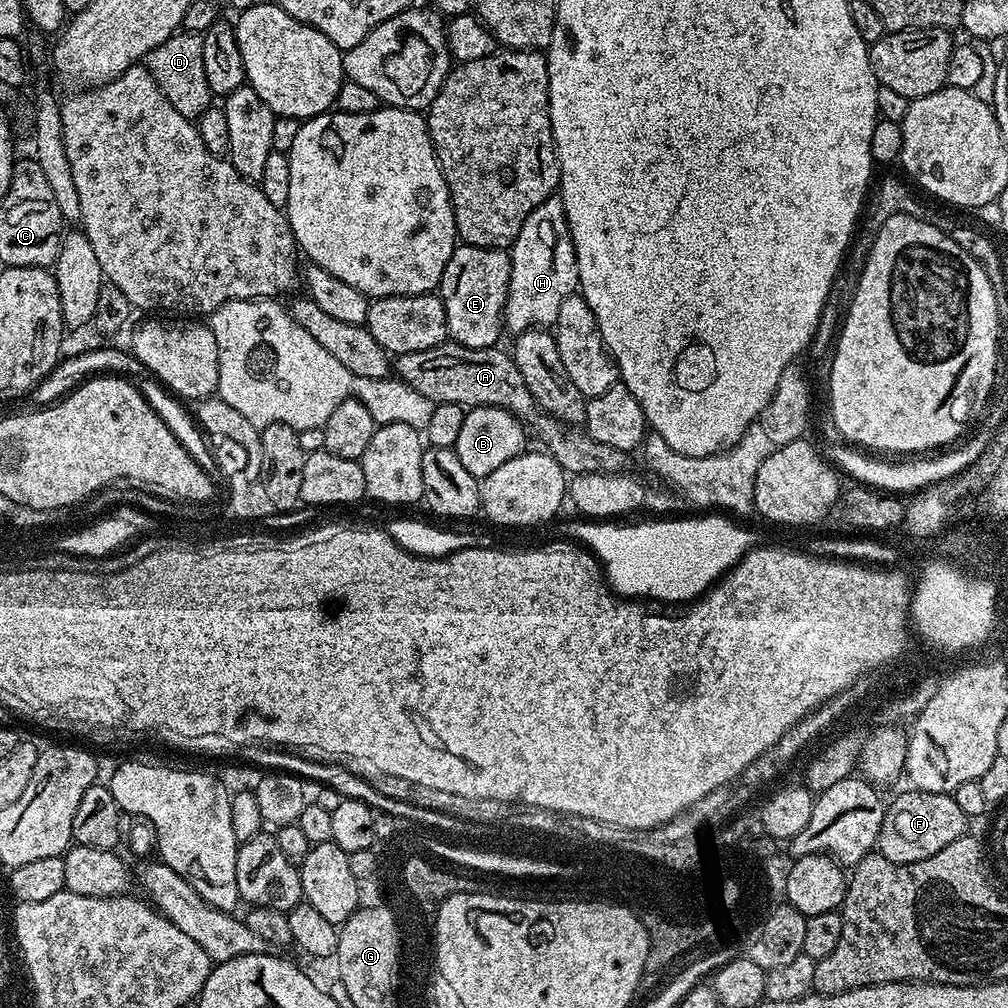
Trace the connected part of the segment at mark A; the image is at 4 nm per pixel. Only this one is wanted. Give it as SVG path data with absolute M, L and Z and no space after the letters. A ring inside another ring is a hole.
M445 342L430 350L396 356L394 372L399 380L418 390L418 394L426 394L433 405L461 404L465 410L482 406L508 409L517 420L527 425L531 435L533 432L544 443L541 444L543 451L556 459L565 473L618 476L629 471L629 453L602 442L594 442L587 431L570 431L569 425L542 411L534 394L530 394L530 386L526 386L526 378L522 378L522 370L518 370L511 355L505 349L503 352L500 346L467 348L461 344Z

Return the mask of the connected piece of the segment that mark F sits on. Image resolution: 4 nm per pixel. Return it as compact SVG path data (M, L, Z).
M907 790L893 804L887 805L882 830L878 841L878 851L890 862L913 864L938 854L945 846L950 846L959 836L969 831L970 817L962 812L952 794L943 792L917 792Z

